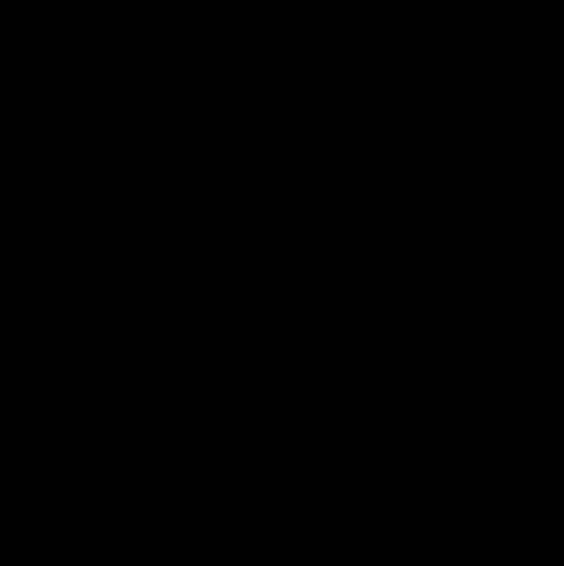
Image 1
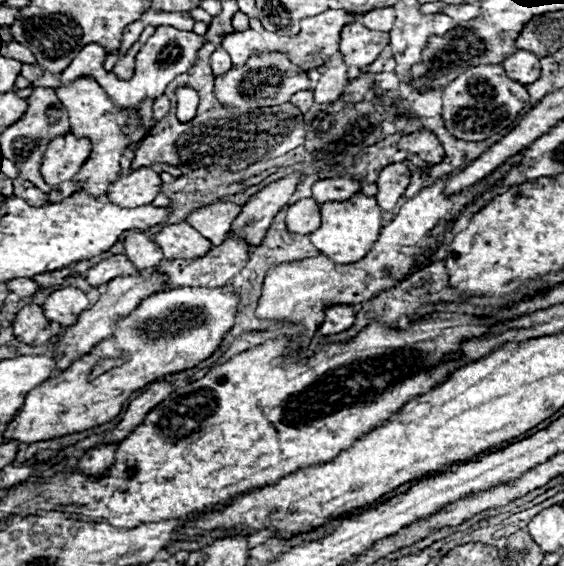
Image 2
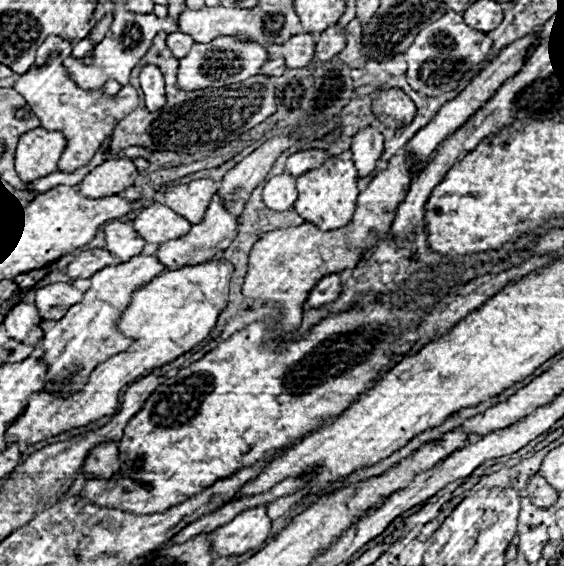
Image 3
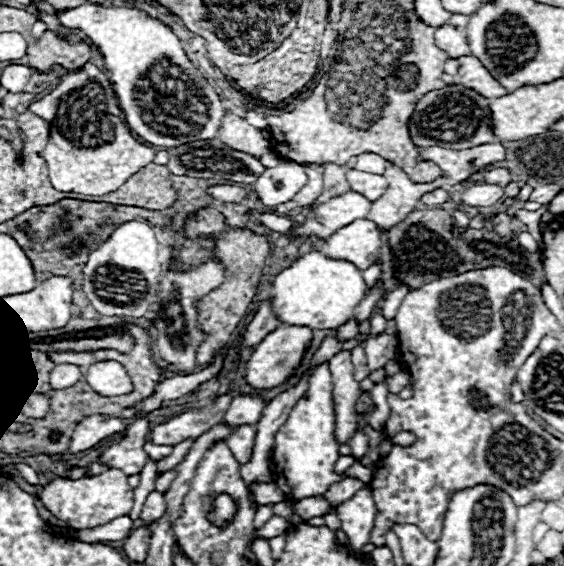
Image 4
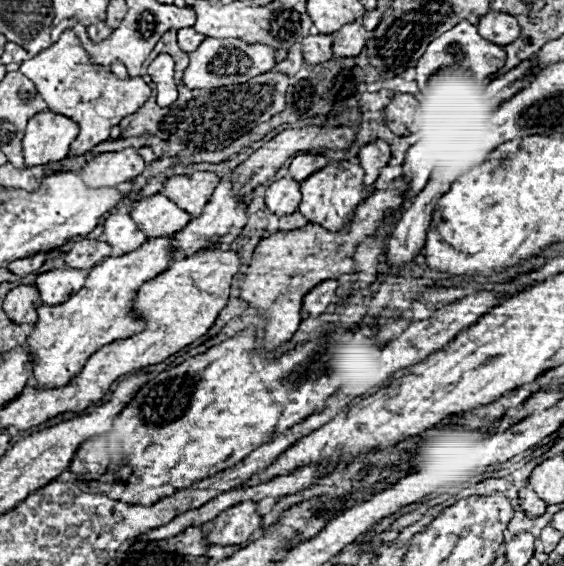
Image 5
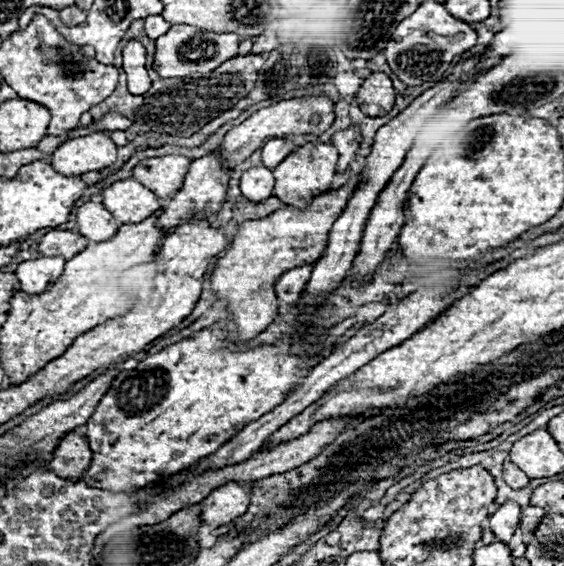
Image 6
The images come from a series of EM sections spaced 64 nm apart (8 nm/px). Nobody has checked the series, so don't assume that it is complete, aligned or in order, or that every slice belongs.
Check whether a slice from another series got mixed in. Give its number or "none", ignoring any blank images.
4

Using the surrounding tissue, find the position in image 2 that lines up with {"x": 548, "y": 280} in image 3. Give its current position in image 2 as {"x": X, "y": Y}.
{"x": 558, "y": 337}

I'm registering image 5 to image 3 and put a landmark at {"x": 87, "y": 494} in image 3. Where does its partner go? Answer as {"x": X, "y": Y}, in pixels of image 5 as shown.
{"x": 75, "y": 482}

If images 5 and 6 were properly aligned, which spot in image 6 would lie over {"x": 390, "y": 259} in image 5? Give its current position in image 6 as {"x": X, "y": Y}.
{"x": 366, "y": 240}

